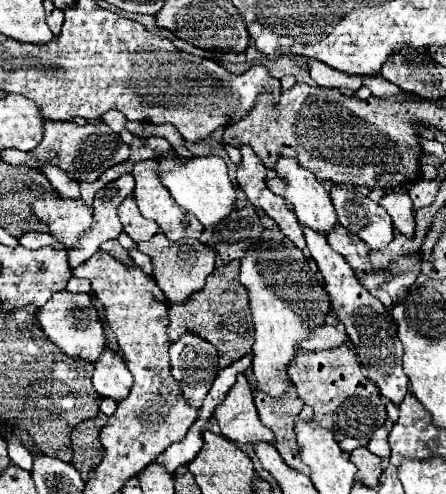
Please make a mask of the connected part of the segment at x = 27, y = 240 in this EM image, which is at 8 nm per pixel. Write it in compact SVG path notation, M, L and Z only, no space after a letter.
M28 231L28 233L22 233L20 237L18 237L18 243L22 245L22 247L26 247L26 249L40 249L40 247L46 247L46 245L50 245L50 247L62 247L62 245L58 245L58 241L54 241L54 237L50 235L50 233L36 233L36 231Z

